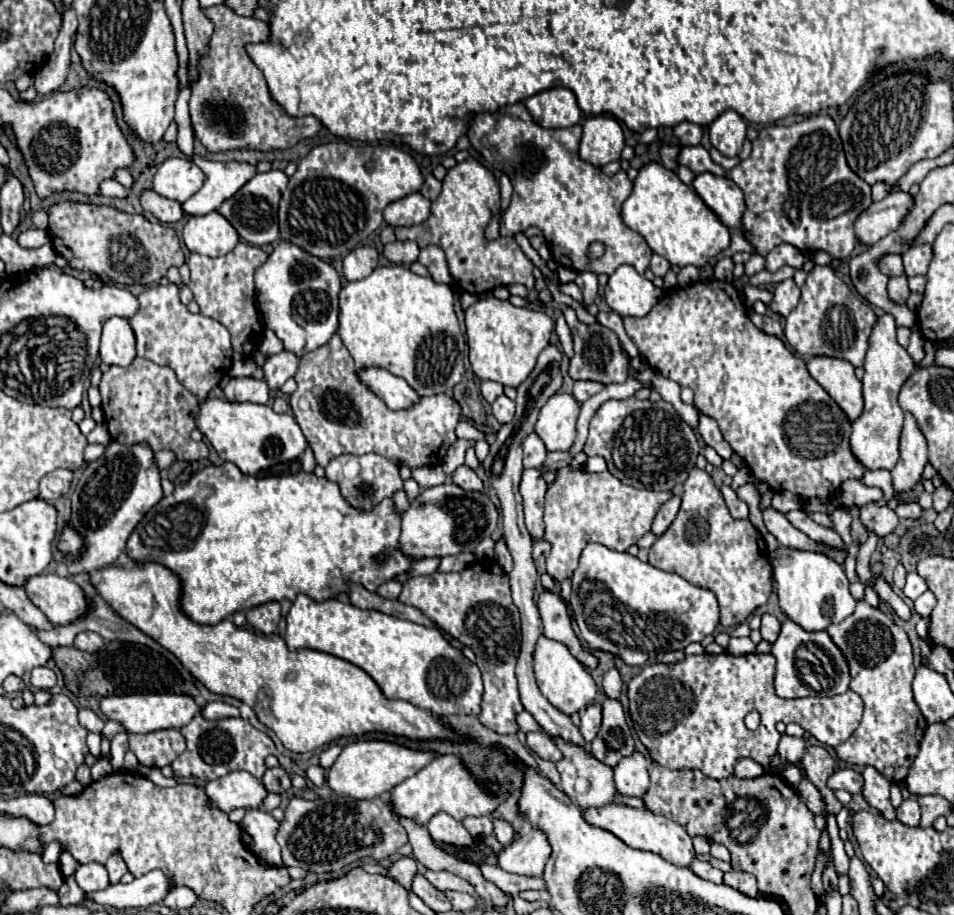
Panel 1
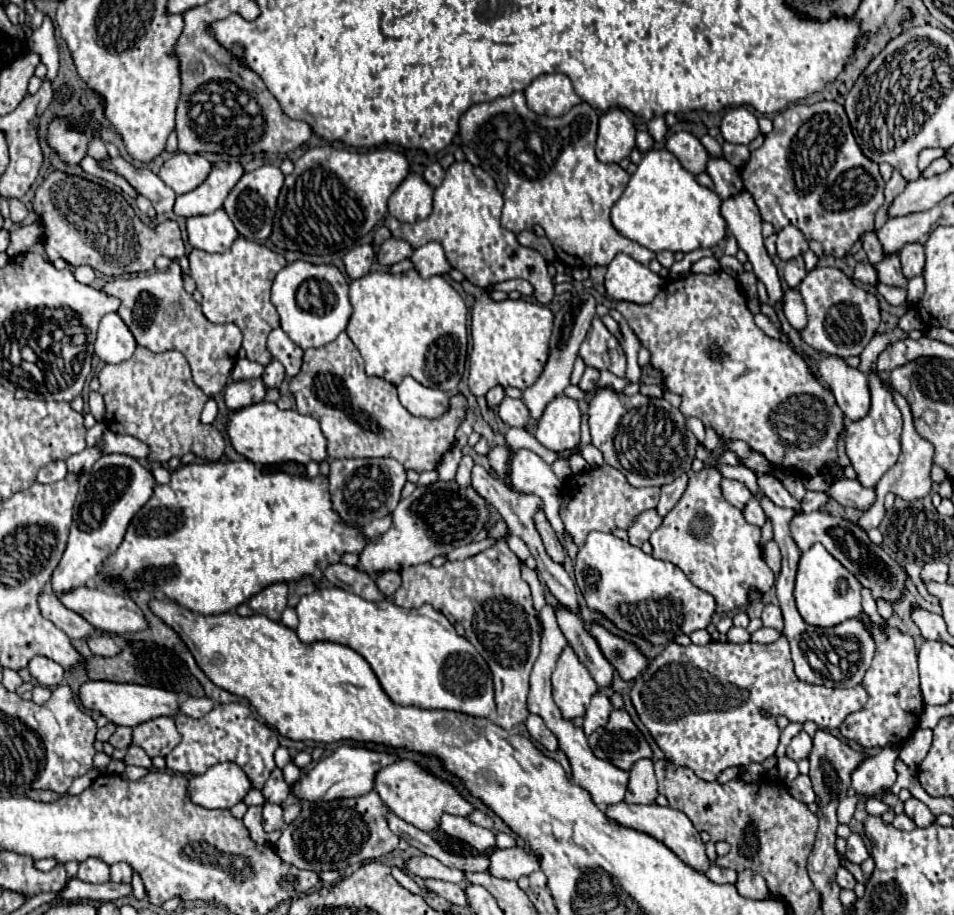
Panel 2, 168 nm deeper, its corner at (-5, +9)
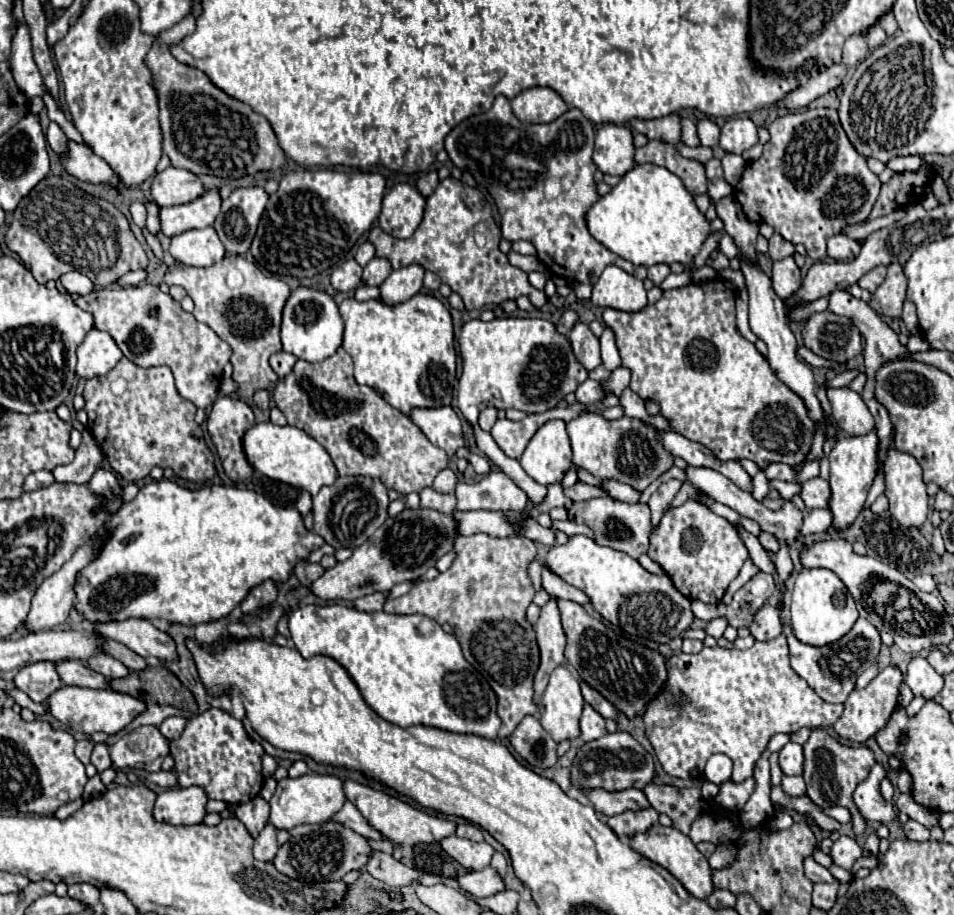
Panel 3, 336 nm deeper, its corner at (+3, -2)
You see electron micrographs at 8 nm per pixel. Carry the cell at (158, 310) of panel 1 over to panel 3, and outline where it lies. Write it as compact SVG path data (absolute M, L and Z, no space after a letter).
M141 285L141 287L97 289L97 291L91 291L89 295L77 297L75 303L81 309L85 309L85 311L89 311L93 315L95 327L99 331L107 331L115 339L115 343L119 345L123 355L127 359L131 359L133 363L137 363L141 367L155 367L155 365L171 367L171 371L175 375L177 391L179 391L181 397L189 399L191 403L195 403L201 409L207 409L219 397L219 385L221 385L221 377L223 377L223 367L225 367L225 363L229 363L231 347L223 339L219 339L207 325L199 323L191 313L183 311L181 305L171 295L163 293L159 287Z

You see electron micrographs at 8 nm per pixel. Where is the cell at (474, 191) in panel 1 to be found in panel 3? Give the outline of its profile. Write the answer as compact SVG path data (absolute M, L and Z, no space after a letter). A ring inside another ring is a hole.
M443 179L433 195L427 197L425 217L413 237L397 239L385 233L381 227L373 227L369 233L369 241L375 245L379 257L391 261L393 269L419 263L425 269L437 273L443 283L447 283L455 293L461 295L467 311L495 305L507 299L517 299L519 295L527 295L537 309L547 303L547 295L529 283L527 273L519 267L513 267L507 255L499 251L501 231L489 211L483 193L475 187L465 185L459 179ZM475 233L485 235L487 245L483 249L477 247Z

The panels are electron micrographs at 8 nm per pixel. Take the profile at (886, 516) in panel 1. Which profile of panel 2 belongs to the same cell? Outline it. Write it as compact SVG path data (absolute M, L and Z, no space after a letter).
M835 478L829 484L827 494L843 506L853 506L861 510L869 510L869 506L875 500L875 490L863 488L857 480L847 480L847 478Z

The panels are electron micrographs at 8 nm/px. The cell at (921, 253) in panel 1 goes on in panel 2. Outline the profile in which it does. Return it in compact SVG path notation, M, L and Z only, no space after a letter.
M907 244L901 252L901 268L903 274L907 276L907 280L911 280L913 276L921 276L923 274L923 266L925 266L925 254L923 254L923 246L921 244Z

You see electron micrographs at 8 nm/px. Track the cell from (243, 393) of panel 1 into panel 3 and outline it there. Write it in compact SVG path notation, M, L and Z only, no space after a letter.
M219 397L215 403L213 403L213 409L207 417L207 431L217 447L217 453L223 461L223 469L225 473L233 479L233 481L239 481L239 483L249 483L251 477L253 477L253 467L247 463L245 455L243 455L243 449L241 449L241 437L243 437L243 431L247 431L247 427L251 427L251 423L255 423L253 419L253 411L251 407L239 399L239 397Z

